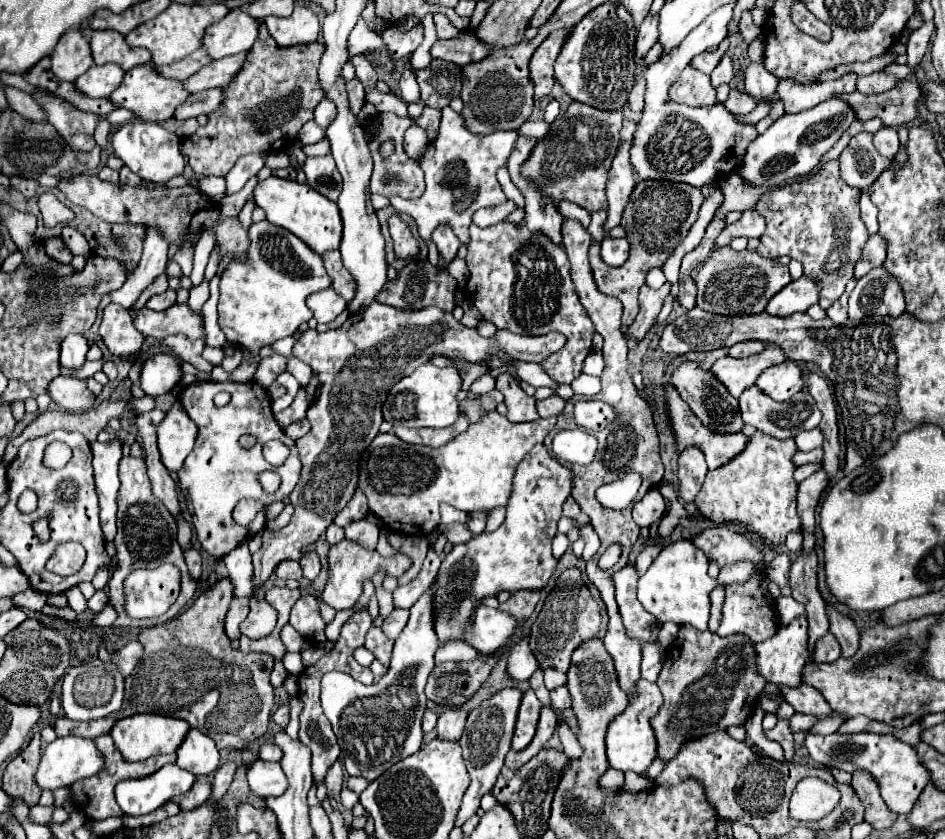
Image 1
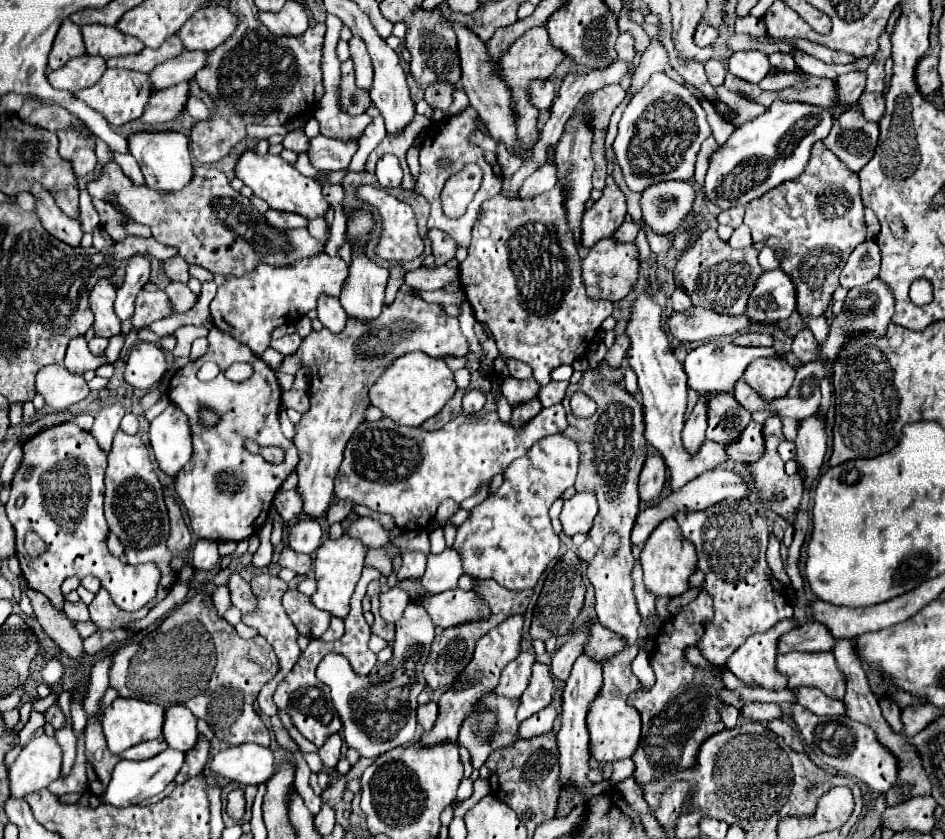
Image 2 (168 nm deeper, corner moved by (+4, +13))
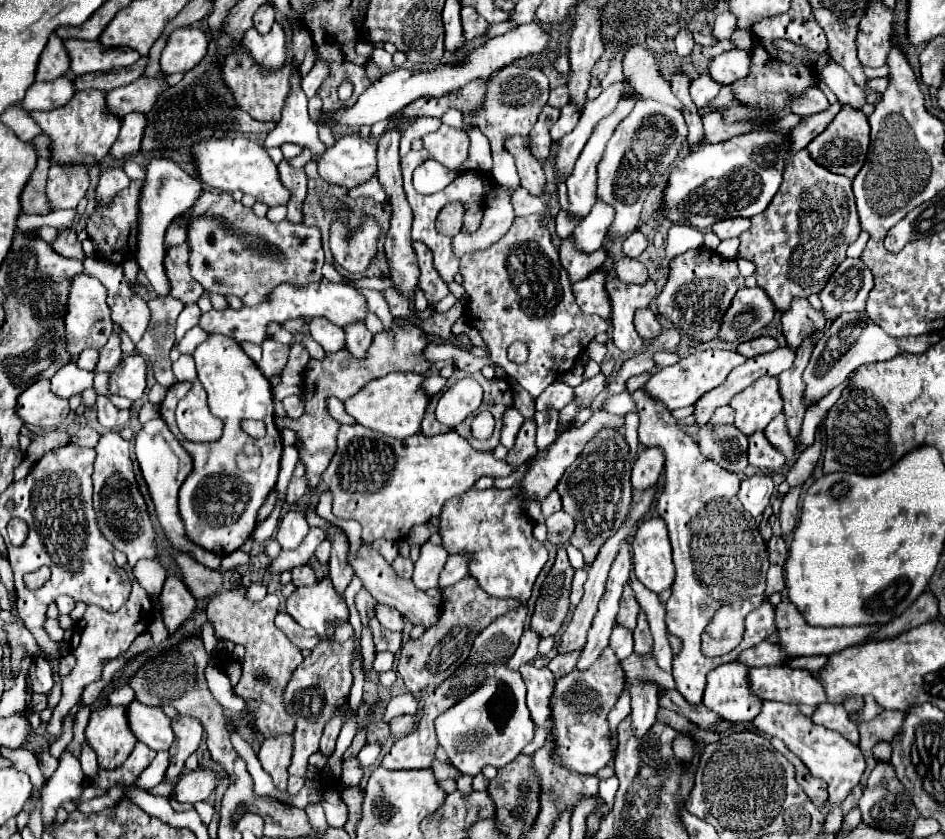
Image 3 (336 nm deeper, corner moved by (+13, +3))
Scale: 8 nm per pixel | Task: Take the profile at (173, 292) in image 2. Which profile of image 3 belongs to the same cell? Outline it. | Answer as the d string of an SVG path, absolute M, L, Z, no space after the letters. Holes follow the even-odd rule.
M171 295L167 299L151 297L147 305L151 309L151 321L143 339L135 347L143 357L149 359L155 381L165 387L171 387L177 379L171 371L169 351L175 341L175 321L185 305Z

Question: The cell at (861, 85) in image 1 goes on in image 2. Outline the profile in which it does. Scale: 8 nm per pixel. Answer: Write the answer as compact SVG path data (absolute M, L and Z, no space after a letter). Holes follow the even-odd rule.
M854 71L854 73L840 75L840 77L836 79L836 85L838 85L838 89L840 89L840 105L858 101L860 93L862 93L864 87L866 87L866 73Z

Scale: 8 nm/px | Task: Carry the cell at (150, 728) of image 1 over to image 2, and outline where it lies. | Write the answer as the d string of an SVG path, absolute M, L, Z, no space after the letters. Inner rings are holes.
M114 699L104 711L104 735L108 749L120 755L136 743L150 741L162 735L164 707L140 699Z

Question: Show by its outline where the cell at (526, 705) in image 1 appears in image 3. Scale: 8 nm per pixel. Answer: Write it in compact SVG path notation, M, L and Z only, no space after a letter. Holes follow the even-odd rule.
M533 663L523 665L521 675L527 683L527 707L531 711L531 719L539 727L547 727L547 699L555 687L555 677L551 669L537 669Z

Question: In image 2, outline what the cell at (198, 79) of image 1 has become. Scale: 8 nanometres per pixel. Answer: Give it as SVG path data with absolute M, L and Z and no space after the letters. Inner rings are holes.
M184 51L180 53L180 57L174 57L172 61L158 65L150 73L150 81L154 89L166 89L180 81L188 81L206 65L206 59L208 51Z

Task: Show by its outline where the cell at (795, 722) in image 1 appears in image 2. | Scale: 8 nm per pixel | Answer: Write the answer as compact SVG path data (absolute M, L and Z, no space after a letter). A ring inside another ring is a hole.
M746 703L742 707L742 715L752 721L772 721L782 717L782 709L776 703Z

